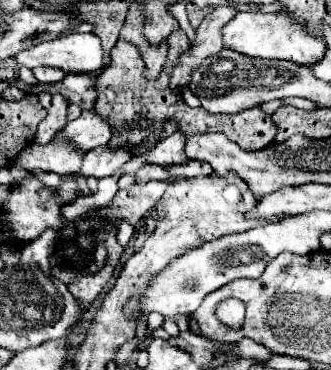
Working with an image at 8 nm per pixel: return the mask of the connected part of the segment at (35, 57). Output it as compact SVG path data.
M73 32L67 38L57 38L51 42L41 42L31 50L17 54L17 64L35 68L35 66L53 66L63 72L73 74L93 74L105 68L109 56L101 46L99 36Z

